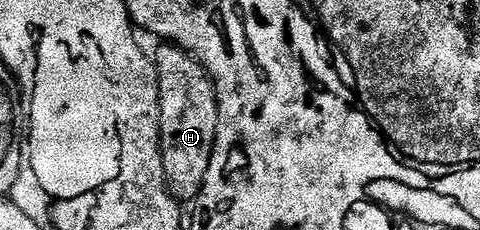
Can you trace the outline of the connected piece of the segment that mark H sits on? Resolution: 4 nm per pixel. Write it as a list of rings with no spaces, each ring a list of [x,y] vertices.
[[[170,42],[158,46],[160,48],[153,52],[153,63],[159,83],[159,145],[163,177],[174,200],[194,202],[209,170],[219,125],[215,85],[191,53]]]

